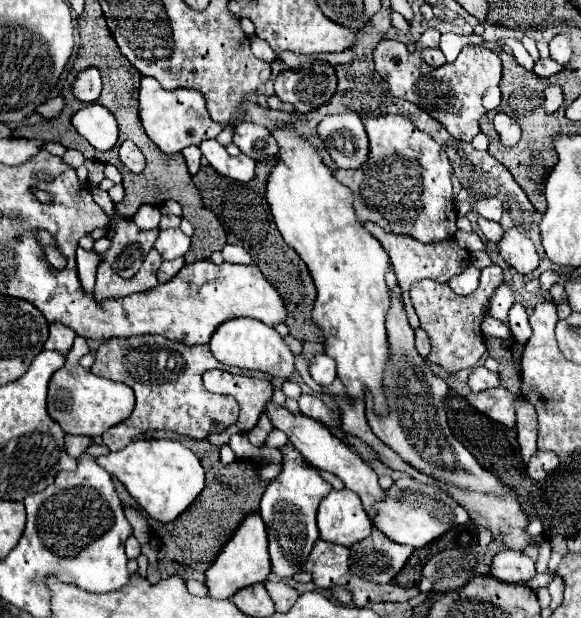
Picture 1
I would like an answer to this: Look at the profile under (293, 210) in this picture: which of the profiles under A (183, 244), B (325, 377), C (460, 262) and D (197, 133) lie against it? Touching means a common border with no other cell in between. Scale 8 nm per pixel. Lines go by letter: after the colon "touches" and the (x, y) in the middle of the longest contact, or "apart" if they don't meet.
A: apart
B: touches (333, 361)
C: touches (378, 242)
D: apart

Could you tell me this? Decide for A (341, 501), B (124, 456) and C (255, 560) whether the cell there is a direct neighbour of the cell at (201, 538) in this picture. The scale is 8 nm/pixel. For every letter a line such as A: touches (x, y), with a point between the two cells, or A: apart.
A: apart
B: touches (189, 506)
C: touches (229, 540)

